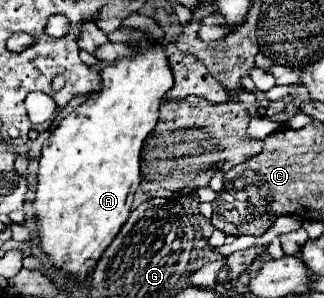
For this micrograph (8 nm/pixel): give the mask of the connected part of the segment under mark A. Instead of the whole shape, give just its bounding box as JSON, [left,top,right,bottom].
[31,38,173,282]

